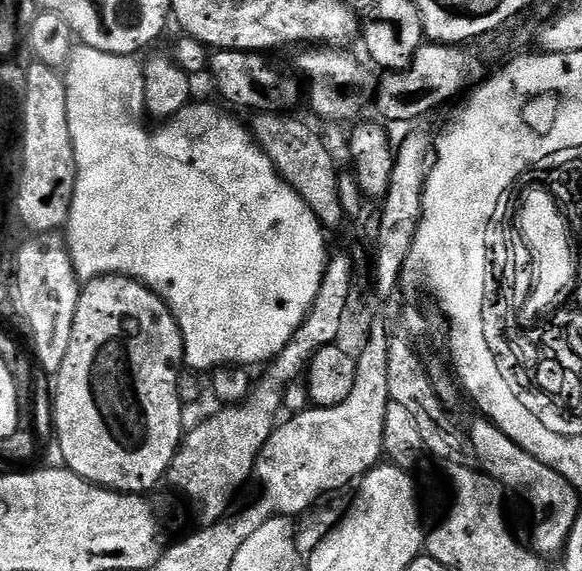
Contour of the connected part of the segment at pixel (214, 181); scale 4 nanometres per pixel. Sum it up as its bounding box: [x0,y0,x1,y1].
[64,45,327,373]

